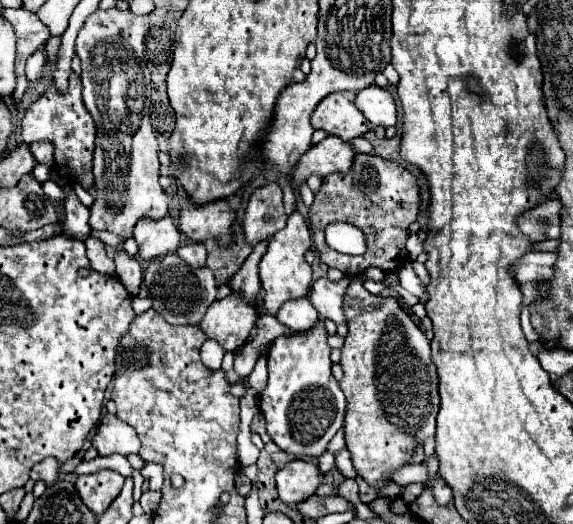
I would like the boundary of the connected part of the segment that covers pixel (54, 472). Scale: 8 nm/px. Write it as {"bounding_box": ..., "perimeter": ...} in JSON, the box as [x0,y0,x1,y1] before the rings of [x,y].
{"bounding_box":[31,458,59,486],"perimeter":[[[45,458],[41,460],[41,464],[35,464],[35,468],[31,470],[31,480],[43,480],[47,486],[51,486],[55,482],[55,478],[59,476],[59,466],[57,460]]]}

